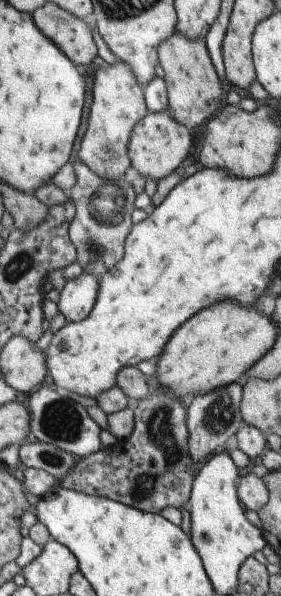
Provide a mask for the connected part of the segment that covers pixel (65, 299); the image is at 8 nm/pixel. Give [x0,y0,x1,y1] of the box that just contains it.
[56,269,100,323]

